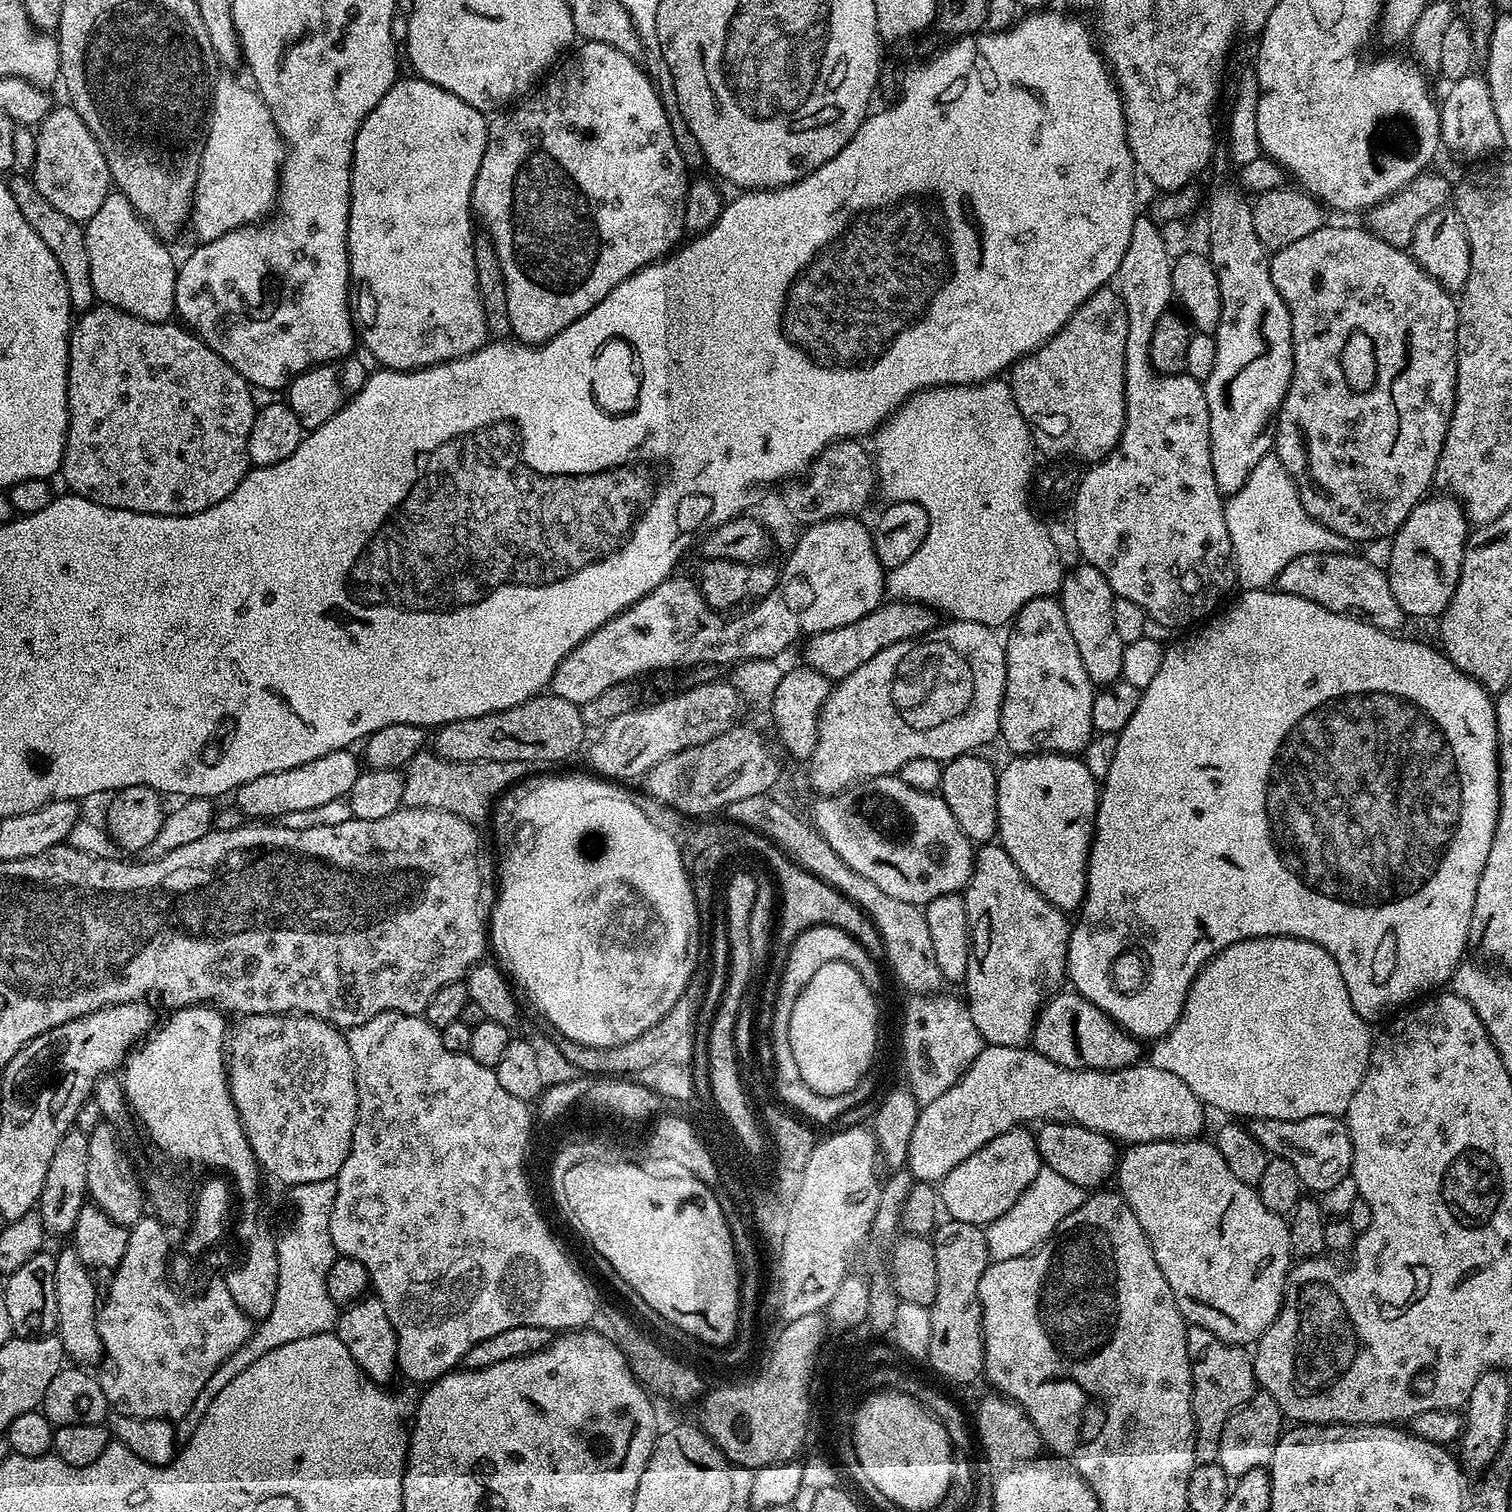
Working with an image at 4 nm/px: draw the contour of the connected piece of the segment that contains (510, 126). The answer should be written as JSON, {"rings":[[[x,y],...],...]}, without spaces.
{"rings":[[[593,40],[581,45],[580,49],[577,47],[571,55],[561,59],[531,95],[512,106],[517,108],[509,107],[491,117],[486,150],[482,154],[478,174],[472,184],[472,210],[479,227],[481,224],[484,227],[481,229],[492,240],[498,254],[498,262],[502,262],[511,335],[521,344],[545,344],[551,336],[557,336],[559,332],[566,330],[570,322],[578,322],[578,318],[594,310],[594,306],[598,306],[602,298],[606,298],[606,294],[614,290],[614,286],[630,278],[639,268],[664,259],[686,236],[684,215],[690,173],[684,169],[684,156],[676,145],[675,134],[672,133],[675,132],[674,126],[666,122],[666,110],[658,98],[652,79],[640,64],[636,65],[637,61],[633,57],[622,54],[622,50],[614,50],[614,46],[606,46]]]}

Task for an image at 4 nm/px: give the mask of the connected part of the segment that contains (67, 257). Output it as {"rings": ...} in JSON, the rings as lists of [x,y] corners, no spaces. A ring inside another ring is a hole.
{"rings":[[[9,175],[7,182],[14,202],[18,202],[18,210],[22,210],[22,218],[26,218],[26,222],[30,222],[30,226],[38,234],[38,238],[42,238],[42,242],[46,242],[50,254],[54,254],[54,258],[58,258],[62,278],[66,278],[66,290],[70,294],[73,313],[79,314],[88,311],[93,304],[97,303],[97,299],[94,294],[94,286],[90,282],[90,254],[86,250],[86,238],[81,221],[66,218],[66,214],[62,214],[62,210],[54,210],[54,206],[50,206],[50,202],[46,202],[46,198],[42,198],[42,194],[38,194],[34,182],[27,175]]]}

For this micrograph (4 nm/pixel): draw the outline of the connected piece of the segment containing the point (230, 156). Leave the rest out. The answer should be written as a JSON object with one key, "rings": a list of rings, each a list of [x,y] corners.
{"rings":[[[224,74],[220,81],[215,81],[214,87],[210,92],[210,123],[206,128],[206,135],[202,140],[202,151],[200,154],[200,173],[197,176],[196,193],[192,199],[192,215],[190,217],[190,228],[193,228],[201,237],[201,241],[217,240],[235,228],[244,228],[247,224],[254,224],[263,221],[277,207],[278,189],[280,187],[280,166],[284,163],[284,139],[278,134],[278,126],[274,126],[274,118],[266,106],[266,102],[260,96],[260,93],[253,90],[247,83],[239,84],[232,77],[232,74]]]}

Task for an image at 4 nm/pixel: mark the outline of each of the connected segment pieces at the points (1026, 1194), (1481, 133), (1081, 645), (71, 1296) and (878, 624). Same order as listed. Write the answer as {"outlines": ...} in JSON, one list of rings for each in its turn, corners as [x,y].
{"outlines":[[[[1041,1167],[1034,1182],[1022,1190],[1018,1202],[1014,1202],[1014,1206],[1010,1206],[1010,1210],[1006,1210],[1006,1214],[999,1216],[993,1224],[987,1225],[989,1257],[997,1261],[1035,1252],[1044,1241],[1053,1236],[1065,1218],[1074,1214],[1078,1206],[1082,1206],[1085,1198],[1085,1189],[1074,1186],[1074,1182],[1066,1182],[1066,1178],[1062,1178],[1062,1174],[1054,1174],[1054,1170]]],[[[1477,74],[1453,81],[1449,92],[1440,104],[1441,145],[1454,156],[1464,160],[1478,160],[1503,147],[1502,132],[1494,110],[1487,79]]],[[[1077,563],[1076,569],[1065,575],[1061,584],[1058,599],[1062,610],[1066,614],[1066,626],[1070,626],[1070,634],[1074,634],[1074,643],[1078,645],[1078,654],[1082,654],[1082,666],[1086,666],[1086,674],[1091,678],[1093,685],[1107,686],[1121,679],[1122,660],[1125,644],[1118,638],[1118,629],[1114,626],[1114,610],[1112,609],[1113,595],[1110,582],[1102,578],[1102,574],[1093,564]]],[[[65,1246],[61,1252],[57,1251],[55,1257],[54,1295],[58,1301],[55,1335],[59,1336],[64,1347],[64,1355],[73,1365],[99,1365],[104,1355],[104,1347],[96,1325],[98,1296],[96,1300],[96,1284],[92,1281],[93,1273],[85,1267],[82,1260],[78,1258],[76,1249],[71,1246]]],[[[881,603],[880,607],[870,614],[858,618],[858,622],[834,630],[817,632],[815,636],[807,637],[803,641],[803,644],[805,643],[803,663],[828,681],[839,682],[850,674],[854,674],[854,670],[858,670],[862,662],[870,662],[874,654],[886,650],[888,646],[894,646],[894,642],[925,636],[938,624],[938,618],[935,615],[937,616],[937,613],[931,607],[919,603]]]]}

